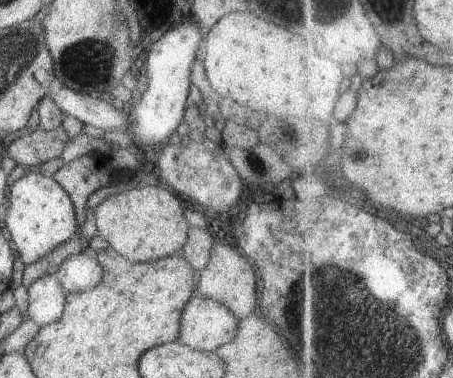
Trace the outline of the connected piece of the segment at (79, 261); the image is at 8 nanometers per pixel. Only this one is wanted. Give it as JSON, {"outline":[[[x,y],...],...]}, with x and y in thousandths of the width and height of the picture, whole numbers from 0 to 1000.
{"outline":[[[179,664],[139,688],[117,728],[143,772],[163,775],[210,762],[223,741],[223,725],[225,709],[212,680]]]}

